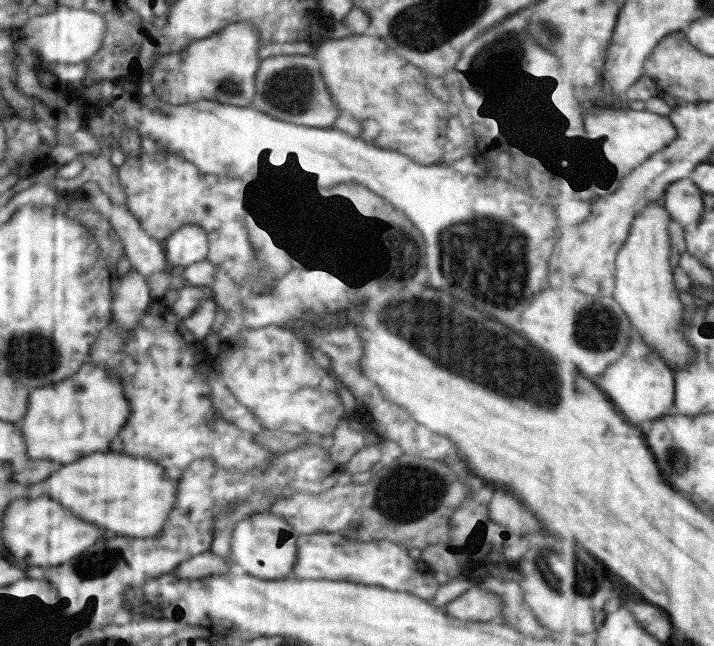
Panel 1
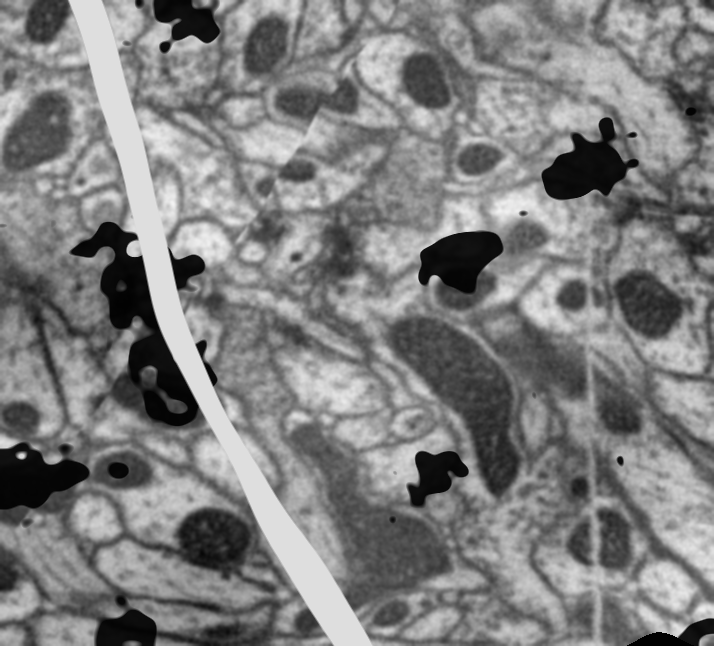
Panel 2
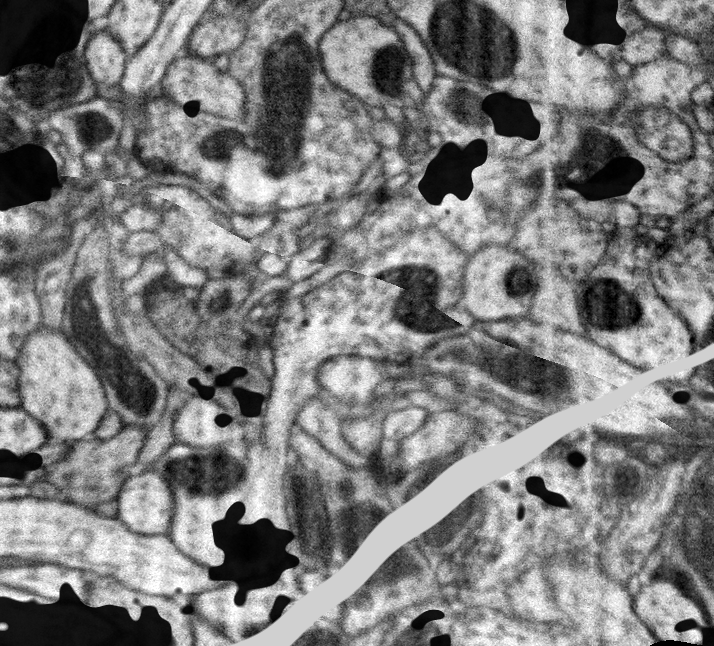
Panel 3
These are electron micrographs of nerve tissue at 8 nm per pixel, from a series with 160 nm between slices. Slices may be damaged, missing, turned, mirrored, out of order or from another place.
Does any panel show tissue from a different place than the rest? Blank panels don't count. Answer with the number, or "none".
none

